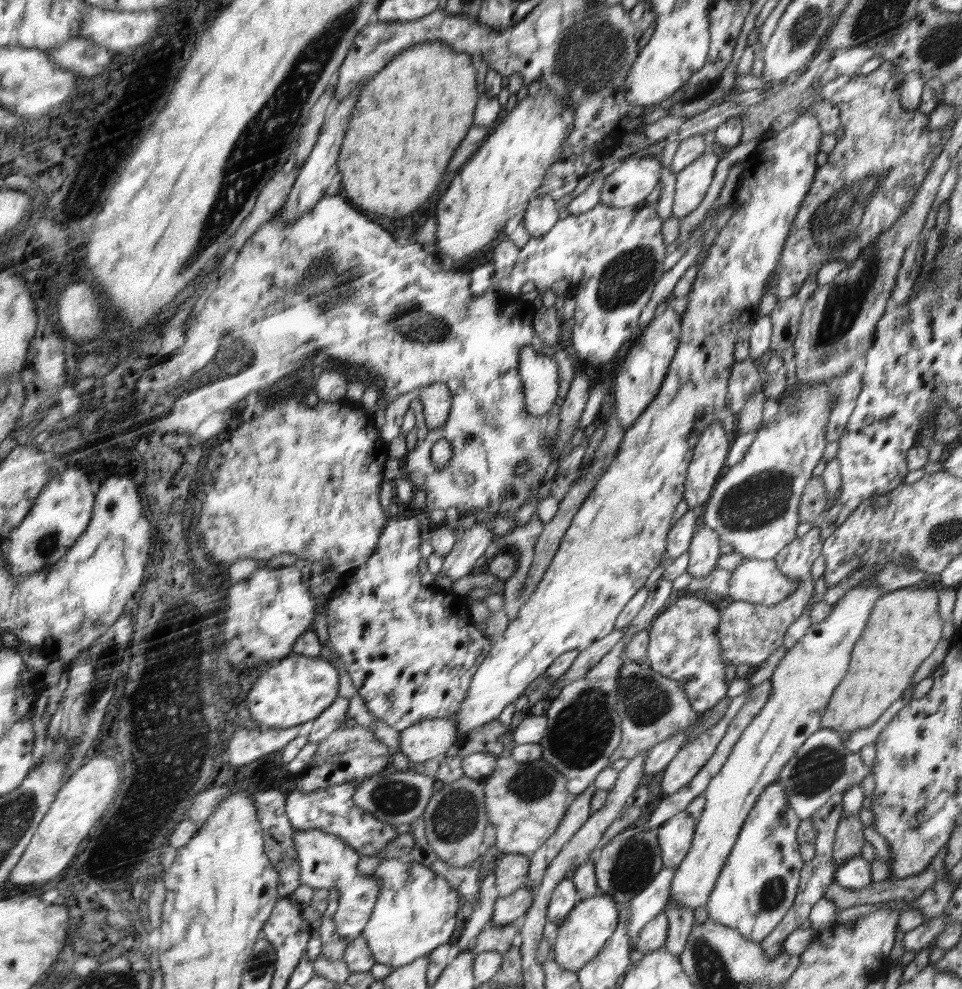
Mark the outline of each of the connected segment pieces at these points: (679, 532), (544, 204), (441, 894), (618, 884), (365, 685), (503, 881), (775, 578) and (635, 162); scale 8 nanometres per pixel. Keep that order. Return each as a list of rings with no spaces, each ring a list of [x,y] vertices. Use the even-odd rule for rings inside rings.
[[[700,505],[689,509],[680,520],[671,527],[667,535],[667,556],[674,560],[689,552],[690,542],[694,537],[694,529],[701,522],[701,519],[706,511],[706,505]]]
[[[549,196],[536,197],[532,202],[520,223],[524,225],[531,237],[540,238],[558,222],[558,203]]]
[[[409,857],[382,858],[371,875],[381,886],[381,891],[370,923],[364,927],[361,935],[367,940],[376,963],[398,968],[450,940],[456,926],[460,896],[455,888],[450,888],[451,884],[444,877]]]
[[[637,825],[616,835],[604,845],[595,864],[599,892],[610,896],[620,907],[628,903],[665,867],[660,855],[657,829]]]
[[[400,514],[388,520],[387,528],[379,537],[379,547],[375,549],[372,557],[364,562],[364,565],[354,569],[344,569],[340,571],[334,580],[334,588],[328,597],[328,616],[327,626],[329,634],[329,645],[332,651],[344,661],[345,670],[352,679],[356,692],[360,694],[360,698],[364,700],[368,710],[372,712],[376,718],[380,718],[392,726],[399,732],[405,730],[417,722],[421,722],[424,718],[447,718],[454,717],[461,704],[464,703],[471,686],[473,676],[475,676],[475,668],[480,667],[483,661],[487,659],[488,653],[492,651],[494,640],[486,634],[481,634],[480,628],[474,626],[474,615],[472,614],[472,602],[466,603],[466,596],[457,595],[454,592],[440,590],[437,586],[431,585],[424,587],[424,572],[420,572],[420,560],[424,560],[424,544],[421,544],[421,530],[418,517],[405,517]]]
[[[530,854],[500,855],[500,863],[497,864],[495,869],[495,882],[499,898],[510,896],[520,887],[525,886],[530,863]]]
[[[743,559],[730,577],[729,595],[736,600],[772,606],[792,596],[797,582],[780,574],[775,560]]]
[[[650,156],[626,158],[622,166],[604,179],[600,204],[624,208],[642,202],[660,181],[660,164]]]

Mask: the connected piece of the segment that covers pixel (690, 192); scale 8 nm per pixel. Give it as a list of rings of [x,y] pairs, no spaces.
[[[708,148],[692,164],[676,172],[673,198],[673,216],[676,219],[683,218],[700,206],[714,178],[718,162],[718,155]]]

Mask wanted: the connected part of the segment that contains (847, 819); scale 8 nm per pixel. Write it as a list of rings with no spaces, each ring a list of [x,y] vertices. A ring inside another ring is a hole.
[[[844,816],[835,832],[833,848],[833,863],[835,868],[840,868],[851,856],[861,854],[864,845],[863,824],[860,816]]]

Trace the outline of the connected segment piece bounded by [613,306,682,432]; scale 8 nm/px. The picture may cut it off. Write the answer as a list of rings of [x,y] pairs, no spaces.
[[[668,306],[665,312],[662,312],[658,318],[652,319],[647,327],[639,331],[640,337],[625,354],[624,362],[618,366],[619,372],[613,390],[613,398],[616,416],[624,432],[630,428],[631,424],[634,424],[640,413],[644,412],[644,409],[654,400],[656,393],[660,390],[678,348],[681,319],[682,315],[674,312],[674,309]]]

